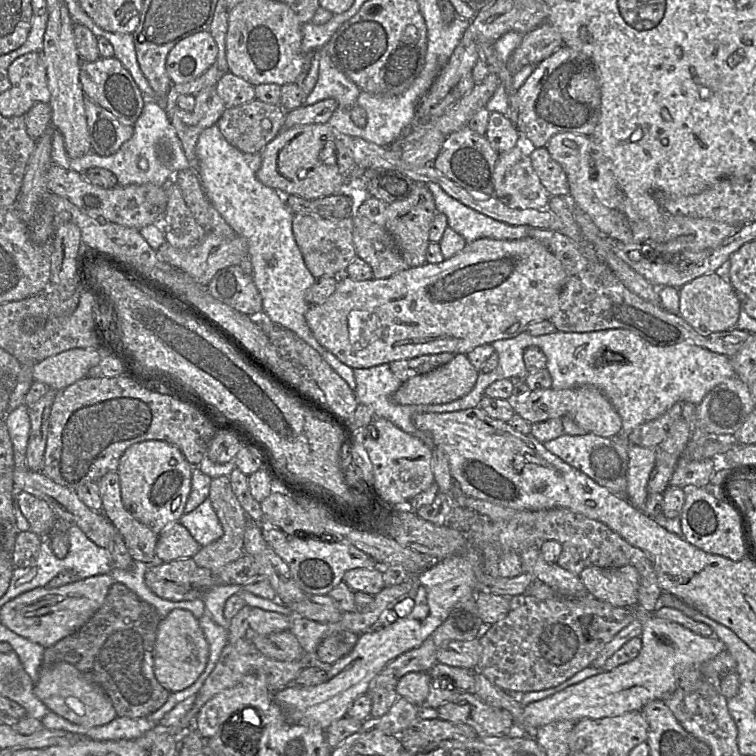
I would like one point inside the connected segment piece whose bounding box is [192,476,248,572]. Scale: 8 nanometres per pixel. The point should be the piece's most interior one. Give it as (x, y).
(229, 547)

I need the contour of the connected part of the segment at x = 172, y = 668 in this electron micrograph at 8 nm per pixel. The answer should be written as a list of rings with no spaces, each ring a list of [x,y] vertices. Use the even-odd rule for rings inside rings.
[[[174,609],[159,621],[153,657],[156,680],[170,693],[191,686],[203,672],[209,656],[209,646],[198,619],[185,609]]]

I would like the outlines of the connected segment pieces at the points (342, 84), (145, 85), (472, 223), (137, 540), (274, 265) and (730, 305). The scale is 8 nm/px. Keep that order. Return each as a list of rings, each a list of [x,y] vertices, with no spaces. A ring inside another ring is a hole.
[[[322,47],[320,50],[318,50],[318,52],[318,79],[311,93],[305,97],[303,104],[312,105],[318,101],[333,98],[338,102],[339,107],[351,109],[354,105],[357,104],[357,98],[359,96],[359,93],[361,92],[360,88],[343,72],[336,68],[325,47]]]
[[[105,33],[104,38],[112,44],[114,48],[113,57],[117,58],[129,71],[144,96],[144,101],[162,101],[163,99],[157,99],[155,92],[139,67],[133,35],[130,33]]]
[[[426,183],[438,212],[447,217],[448,227],[460,234],[466,244],[481,238],[518,240],[527,237],[531,227],[513,226],[486,216],[449,196],[438,184]]]
[[[117,471],[106,473],[98,482],[102,513],[122,537],[132,559],[141,562],[157,560],[155,547],[158,534],[134,518],[124,507]]]
[[[216,124],[200,133],[195,150],[198,176],[206,196],[224,220],[248,243],[248,258],[252,265],[253,281],[262,298],[262,313],[273,323],[293,331],[316,350],[355,391],[353,369],[325,349],[307,325],[305,314],[310,304],[306,301],[306,292],[316,278],[306,267],[295,240],[292,230],[295,213],[287,205],[285,196],[257,178],[262,161],[261,153],[245,153],[237,149],[226,140]]]
[[[716,271],[703,274],[679,288],[679,315],[696,331],[716,333],[735,327],[741,303],[728,280]]]

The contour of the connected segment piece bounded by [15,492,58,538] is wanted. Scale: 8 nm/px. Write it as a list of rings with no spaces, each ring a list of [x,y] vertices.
[[[18,492],[15,502],[30,525],[30,531],[42,536],[47,536],[58,520],[51,507],[42,499],[30,493]]]

